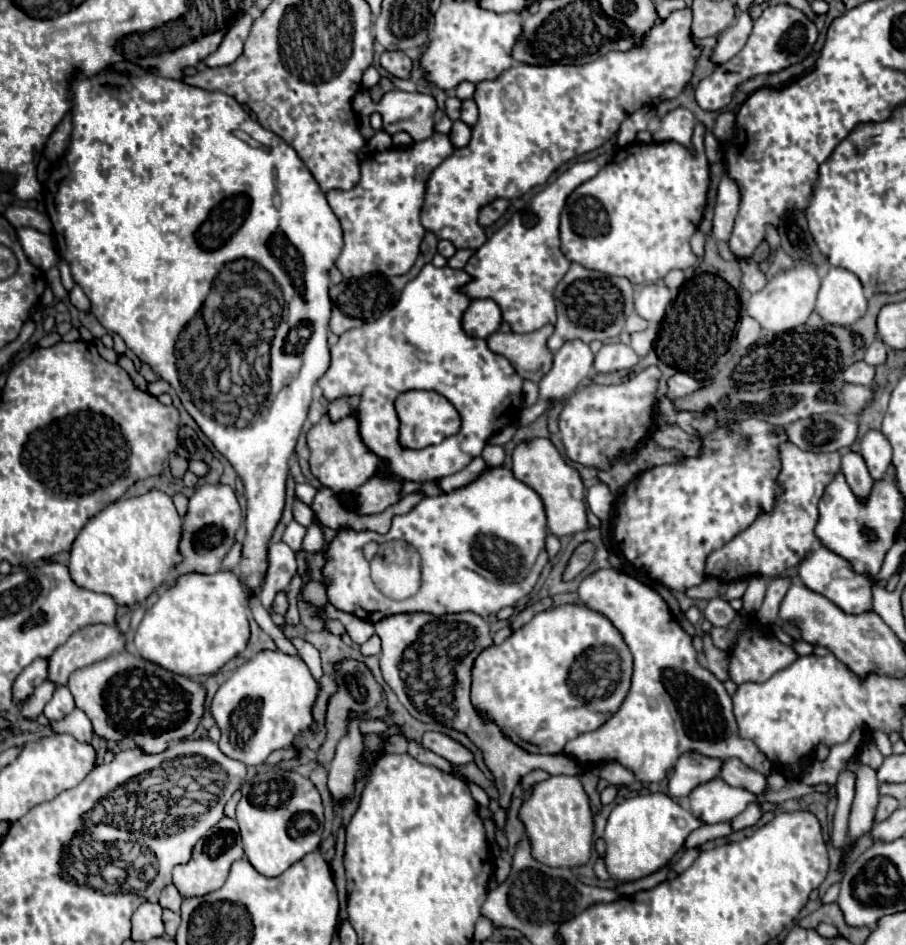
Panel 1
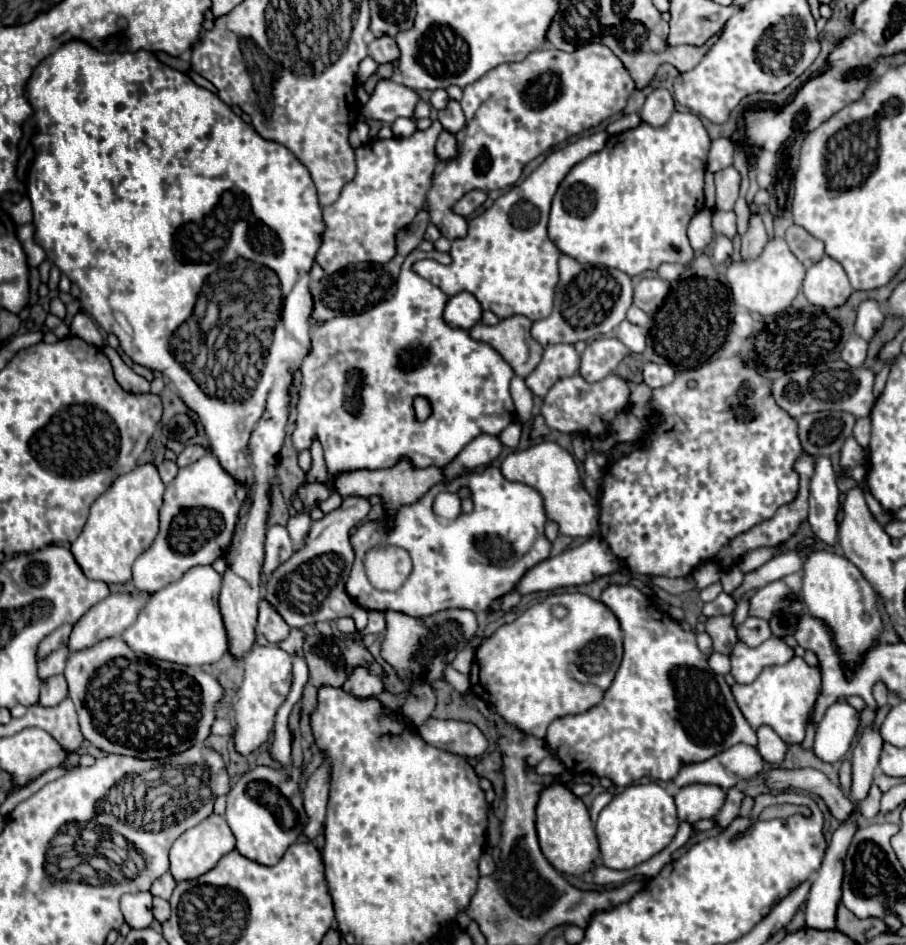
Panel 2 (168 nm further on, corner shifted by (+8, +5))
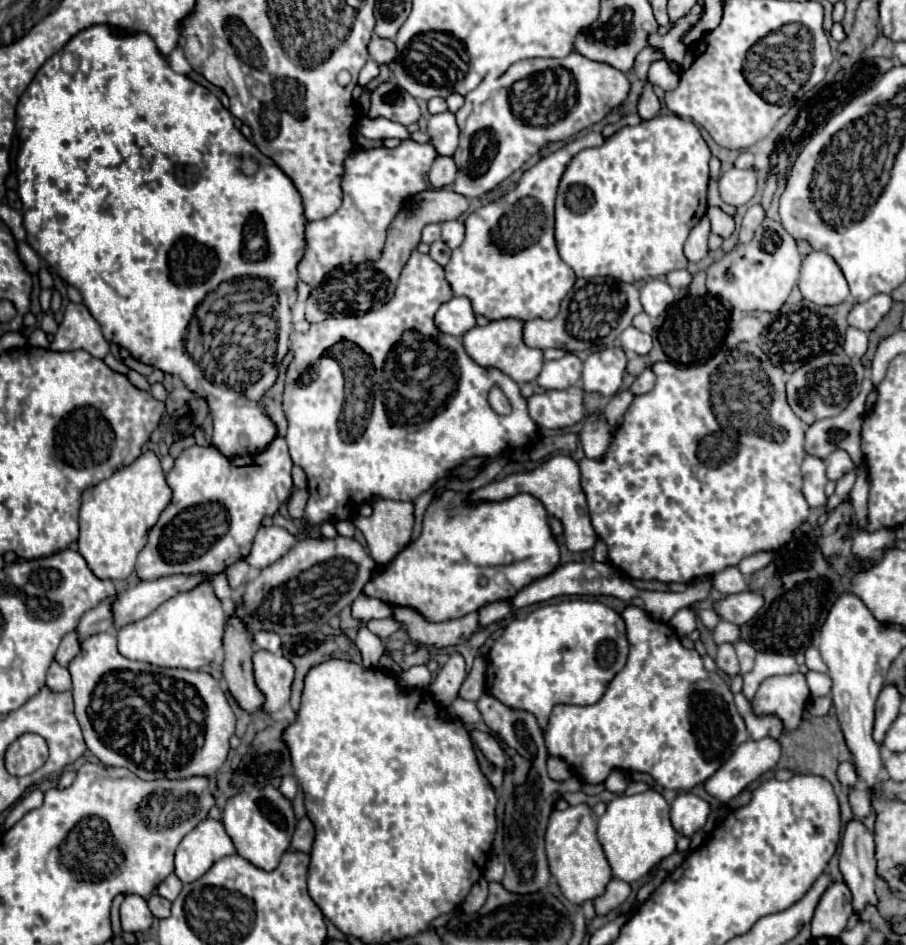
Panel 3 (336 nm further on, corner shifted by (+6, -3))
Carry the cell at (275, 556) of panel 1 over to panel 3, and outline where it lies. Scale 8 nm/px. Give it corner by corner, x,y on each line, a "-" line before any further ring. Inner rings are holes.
270,526
260,528
254,540
254,546
246,558
252,568
266,568
282,558
296,544
296,536
292,536
286,528

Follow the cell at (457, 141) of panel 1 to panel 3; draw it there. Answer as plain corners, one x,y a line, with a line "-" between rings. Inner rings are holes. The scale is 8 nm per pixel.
438,156
430,168
430,186
432,188
446,188
452,186
454,178
456,178
456,164
450,156

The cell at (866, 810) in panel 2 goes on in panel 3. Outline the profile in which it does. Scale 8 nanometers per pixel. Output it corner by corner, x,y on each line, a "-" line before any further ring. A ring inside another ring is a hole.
854,788
850,792
850,804
852,804
852,812
856,818
866,818
874,812
872,808
872,798
870,798
870,792
868,790
858,790

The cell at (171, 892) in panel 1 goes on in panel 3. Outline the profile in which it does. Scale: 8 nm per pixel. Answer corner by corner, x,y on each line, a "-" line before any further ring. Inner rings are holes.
170,874
170,876
158,886
158,894
160,894
162,898
170,900
170,902
180,894
180,890
182,890
182,882
178,882
178,876
176,876
176,874

